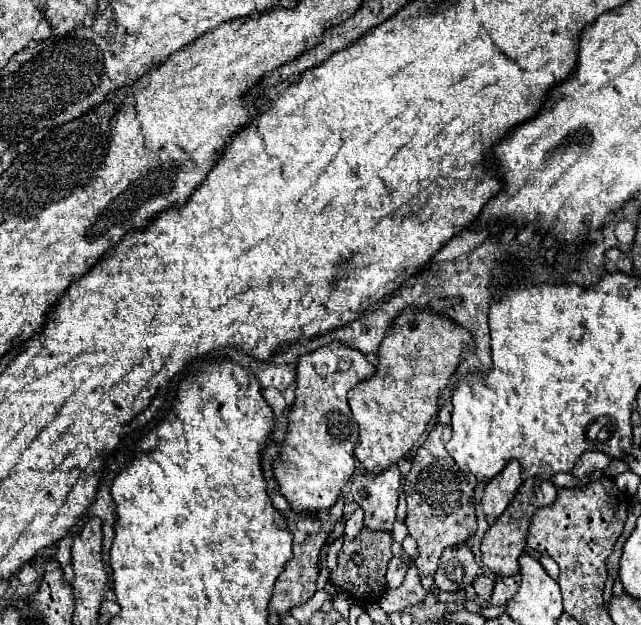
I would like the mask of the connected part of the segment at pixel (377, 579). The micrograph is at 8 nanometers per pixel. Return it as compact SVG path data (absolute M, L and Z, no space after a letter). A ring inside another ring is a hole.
M363 528L355 538L351 540L343 540L343 548L341 552L337 554L337 564L339 564L339 570L331 572L331 582L339 588L339 592L343 592L345 596L353 598L357 604L369 604L373 602L375 596L383 596L385 592L385 570L387 570L387 564L389 560L393 558L391 554L391 534L389 532L377 532L377 530L369 530L369 528ZM351 554L363 554L365 560L361 566L355 566L351 562Z

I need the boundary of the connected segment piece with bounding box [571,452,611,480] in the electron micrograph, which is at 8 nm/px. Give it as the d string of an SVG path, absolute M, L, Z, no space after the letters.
M585 452L585 454L579 458L579 462L575 464L575 468L571 470L571 474L581 480L581 478L589 476L591 472L605 470L605 468L609 466L609 462L611 462L611 458L607 458L603 452Z

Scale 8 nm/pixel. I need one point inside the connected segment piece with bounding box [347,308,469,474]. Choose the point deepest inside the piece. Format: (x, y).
(421, 350)

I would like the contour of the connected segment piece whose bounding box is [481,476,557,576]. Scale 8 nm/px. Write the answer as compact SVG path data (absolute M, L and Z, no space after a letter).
M527 478L517 496L513 498L513 502L509 504L509 508L489 526L489 530L485 532L485 538L481 542L481 556L483 556L483 564L497 576L513 576L519 572L519 556L525 552L525 544L527 544L527 528L529 528L529 520L531 516L543 508L549 506L553 500L557 498L557 488L543 478Z

